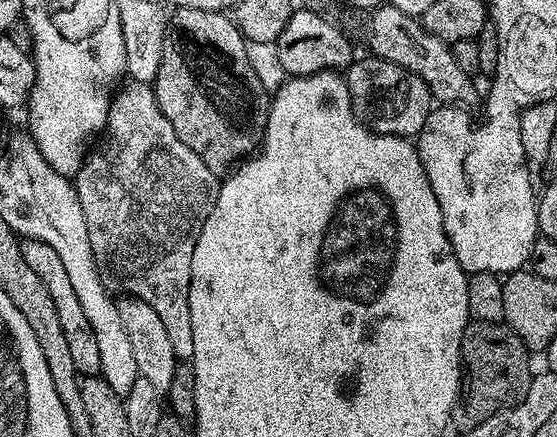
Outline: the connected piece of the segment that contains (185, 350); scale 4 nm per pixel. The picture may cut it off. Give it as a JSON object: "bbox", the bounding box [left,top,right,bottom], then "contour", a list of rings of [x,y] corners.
{"bbox":[73,81,220,361],"contour":[[[127,81],[114,92],[107,125],[98,143],[99,151],[92,150],[83,160],[82,169],[73,176],[73,184],[81,213],[85,213],[89,245],[99,262],[99,270],[104,276],[112,275],[127,290],[124,292],[128,296],[153,305],[157,317],[161,317],[165,324],[169,341],[173,341],[176,360],[190,361],[193,357],[193,333],[189,281],[193,249],[205,225],[205,217],[209,217],[219,196],[220,176],[213,174],[209,165],[205,165],[205,161],[201,161],[201,157],[181,141],[181,137],[177,137],[173,125],[169,125],[169,117],[161,113],[155,100],[155,88],[149,83]]]}

